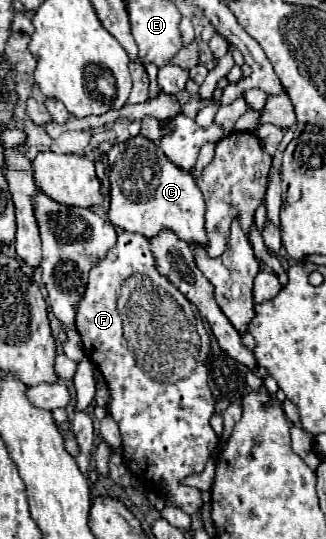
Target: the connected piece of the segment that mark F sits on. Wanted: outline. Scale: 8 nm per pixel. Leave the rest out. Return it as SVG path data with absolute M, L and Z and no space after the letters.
M118 234L116 246L96 268L92 268L88 290L76 314L76 328L82 336L88 360L98 364L100 372L108 382L110 400L106 408L120 428L122 454L130 472L144 486L156 490L166 502L178 506L186 514L192 516L200 512L200 490L182 484L182 480L192 474L200 474L218 446L218 436L210 426L210 418L214 416L214 398L208 388L206 368L206 360L210 354L210 338L198 308L188 302L178 292L178 288L172 286L156 270L148 240L142 234Z

